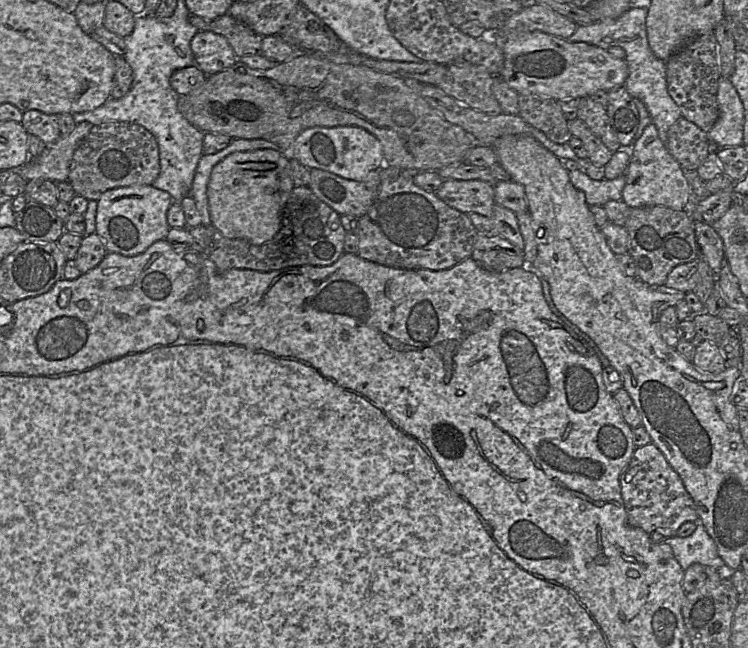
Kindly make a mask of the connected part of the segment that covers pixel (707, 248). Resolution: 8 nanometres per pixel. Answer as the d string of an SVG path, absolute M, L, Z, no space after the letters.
M695 221L694 230L701 255L707 260L710 268L718 275L726 259L724 245L720 235L712 224Z

